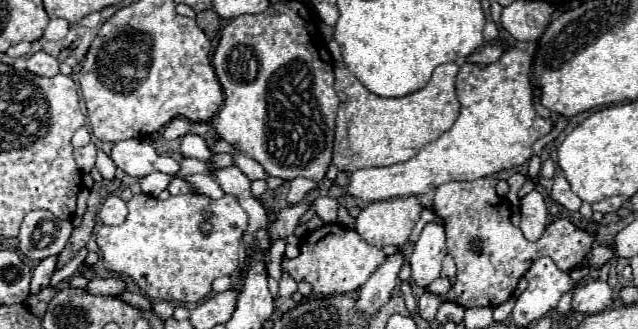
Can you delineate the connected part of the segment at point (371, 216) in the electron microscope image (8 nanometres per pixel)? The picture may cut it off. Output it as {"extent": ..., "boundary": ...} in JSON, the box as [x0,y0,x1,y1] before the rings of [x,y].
{"extent":[356,196,422,246],"boundary":[[[416,196],[392,198],[386,202],[372,202],[362,208],[356,218],[356,232],[372,246],[404,246],[418,222],[422,204]]]}

